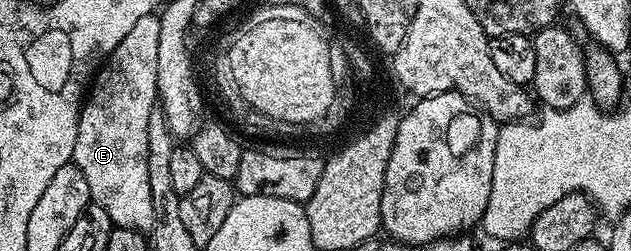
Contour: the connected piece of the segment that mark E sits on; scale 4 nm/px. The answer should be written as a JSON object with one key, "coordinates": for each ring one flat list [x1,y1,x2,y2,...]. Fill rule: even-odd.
{"coordinates":[[158,16,136,18,136,26,128,30,124,42,97,69,78,114,72,161,88,181,91,201,108,210,114,227,147,234,154,221,152,190,148,186,148,120,158,104,156,45,159,42]]}

